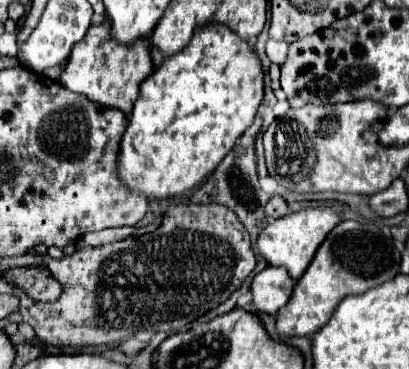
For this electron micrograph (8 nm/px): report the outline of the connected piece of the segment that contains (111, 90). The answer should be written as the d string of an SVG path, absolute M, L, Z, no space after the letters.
M107 21L97 27L89 27L87 35L73 47L69 61L57 81L61 87L81 93L97 105L119 109L127 115L131 113L139 95L139 85L153 73L153 61L149 57L147 45L149 41L143 39L143 43L135 43L135 47L119 47L119 43L115 43L107 31Z

